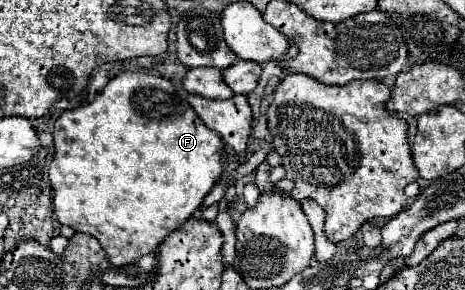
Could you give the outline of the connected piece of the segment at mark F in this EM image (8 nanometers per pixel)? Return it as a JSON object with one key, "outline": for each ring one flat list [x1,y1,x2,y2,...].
{"outline":[[120,72,114,78,110,78,110,82,104,86,102,92,96,94,96,98,92,102,84,102,72,110,62,112,58,116,58,120,54,122,54,160,50,164,50,186,54,190,56,218,60,224,68,224,76,232,94,236,102,244,102,248,108,254,108,260,114,266,136,262,140,256,158,248,160,240,164,240,164,236,168,236,168,232,174,232,176,228,180,228,180,224,184,224,194,214,194,210,202,204,204,196,210,192,210,188,222,174,222,160,220,160,222,150,224,150,222,138,204,126,204,122,196,116,192,106,176,92,176,88,170,80,152,76,146,72]]}

